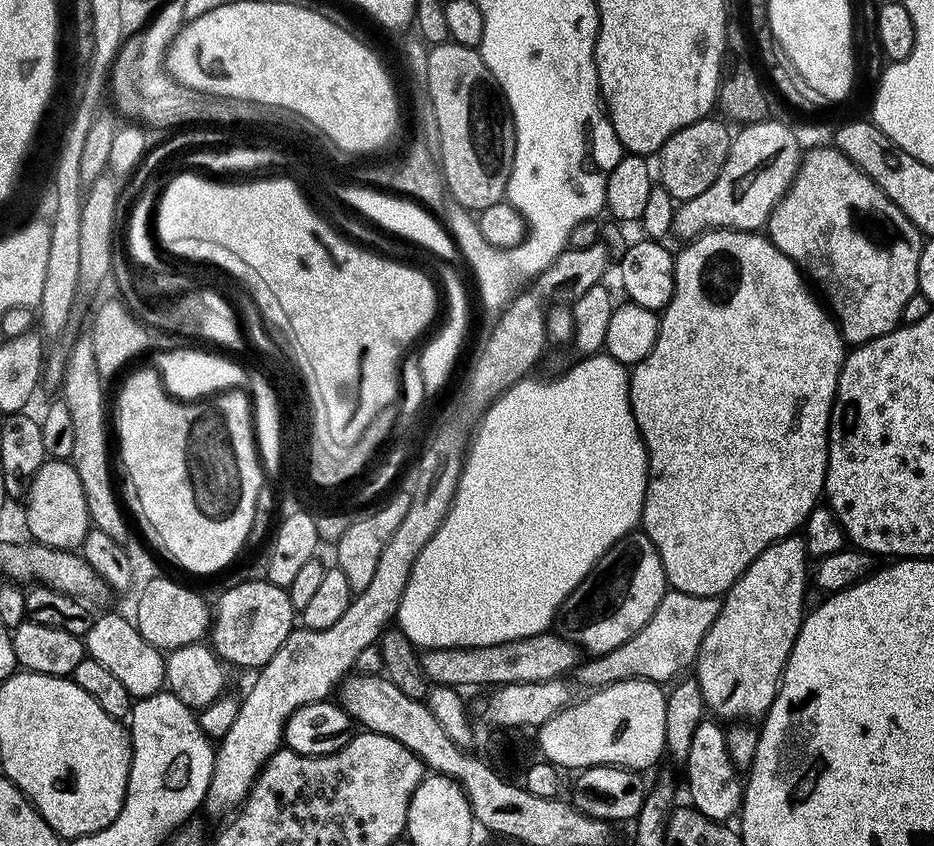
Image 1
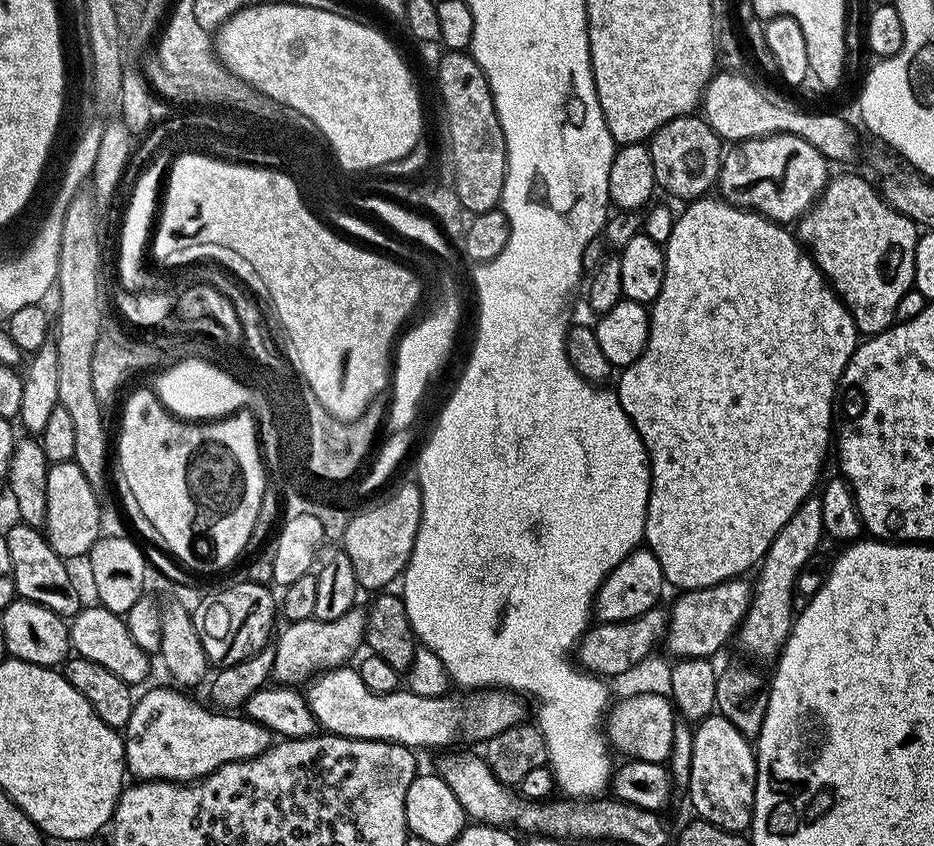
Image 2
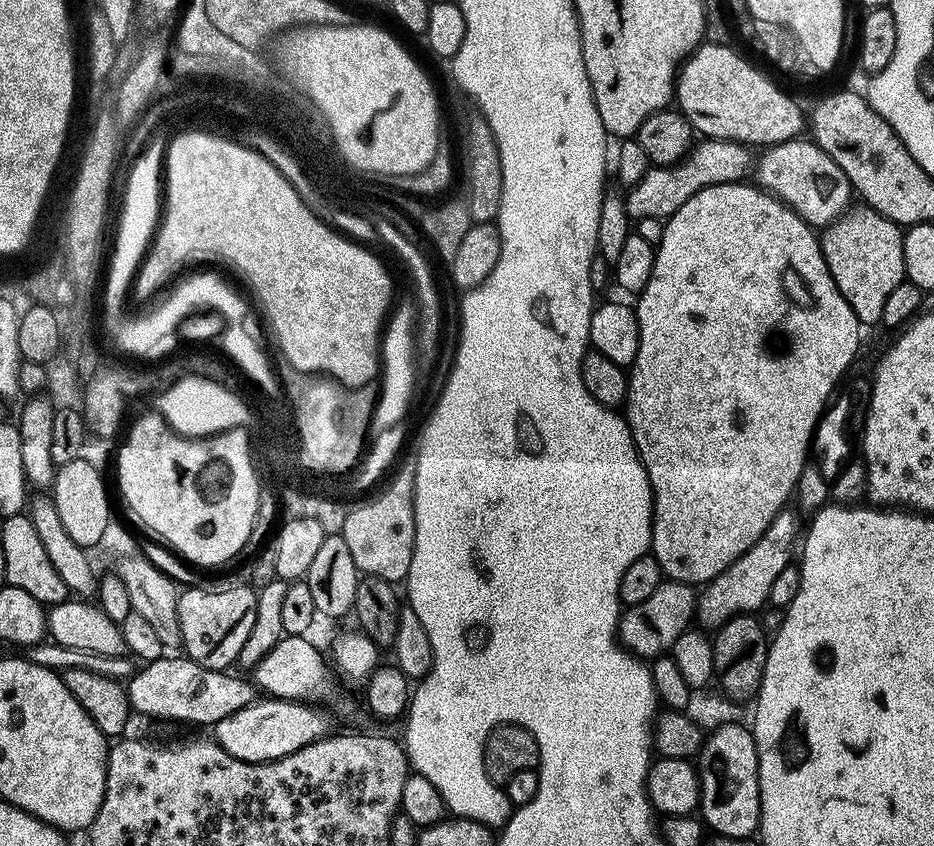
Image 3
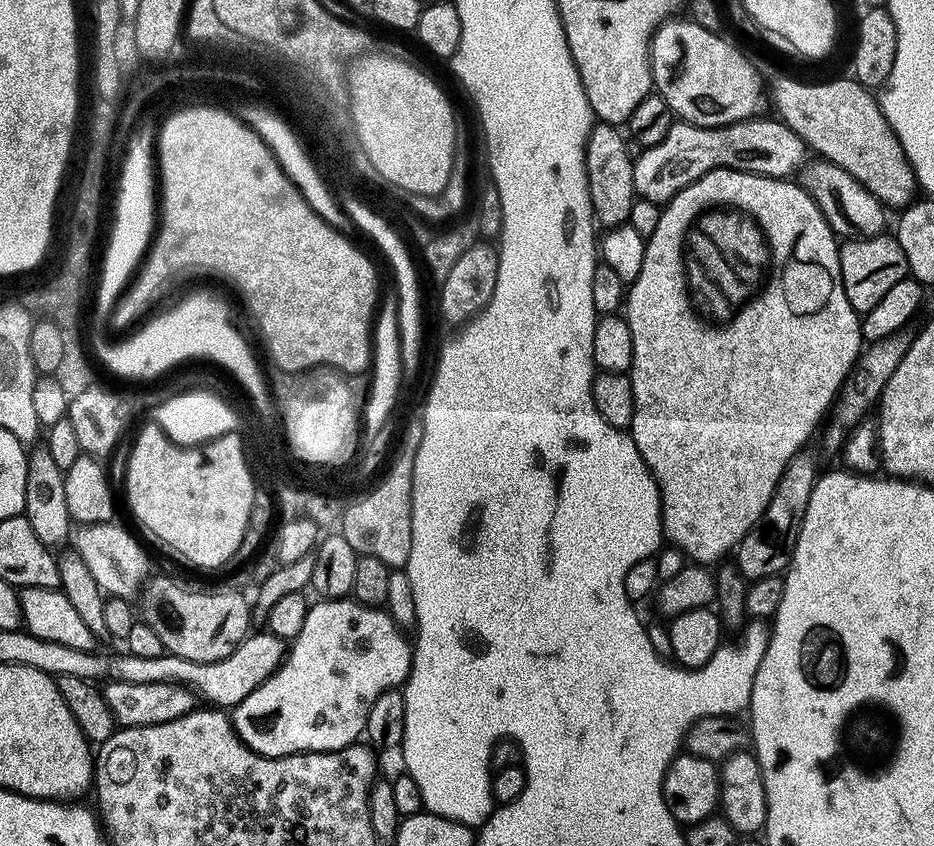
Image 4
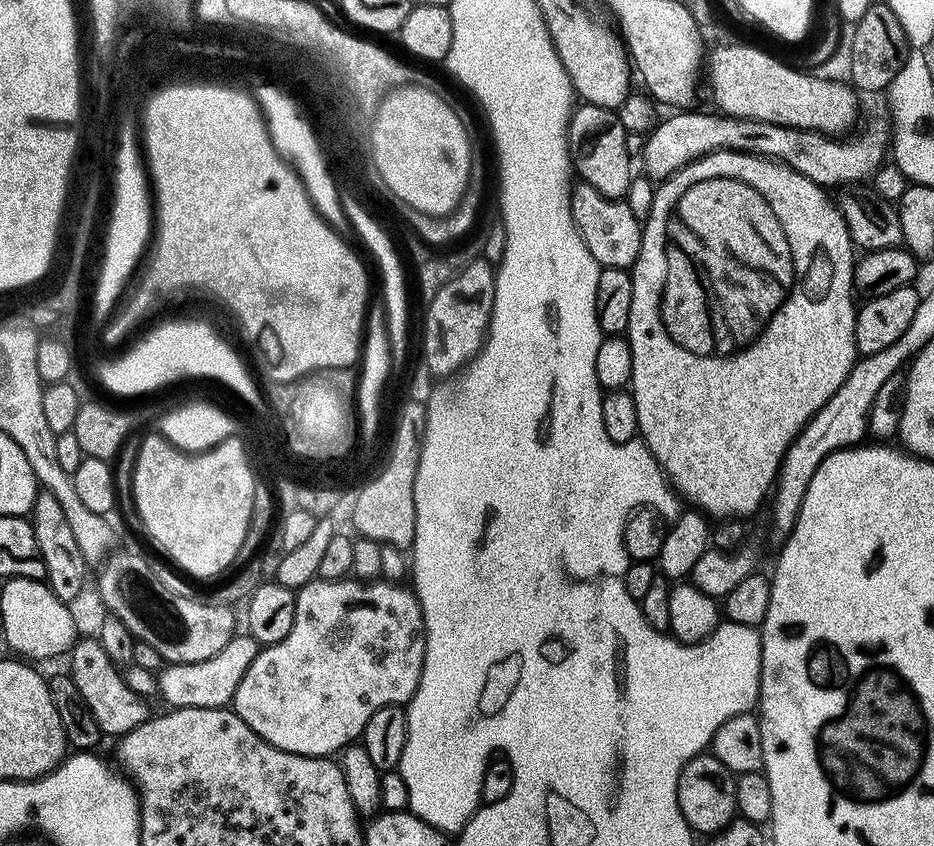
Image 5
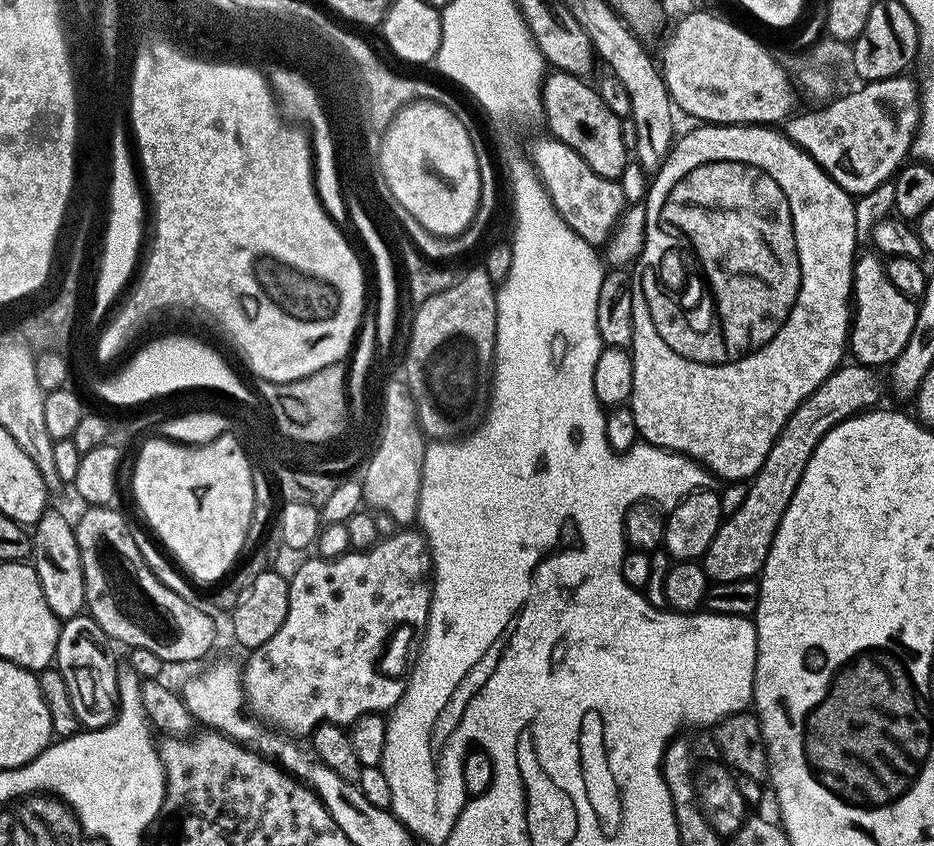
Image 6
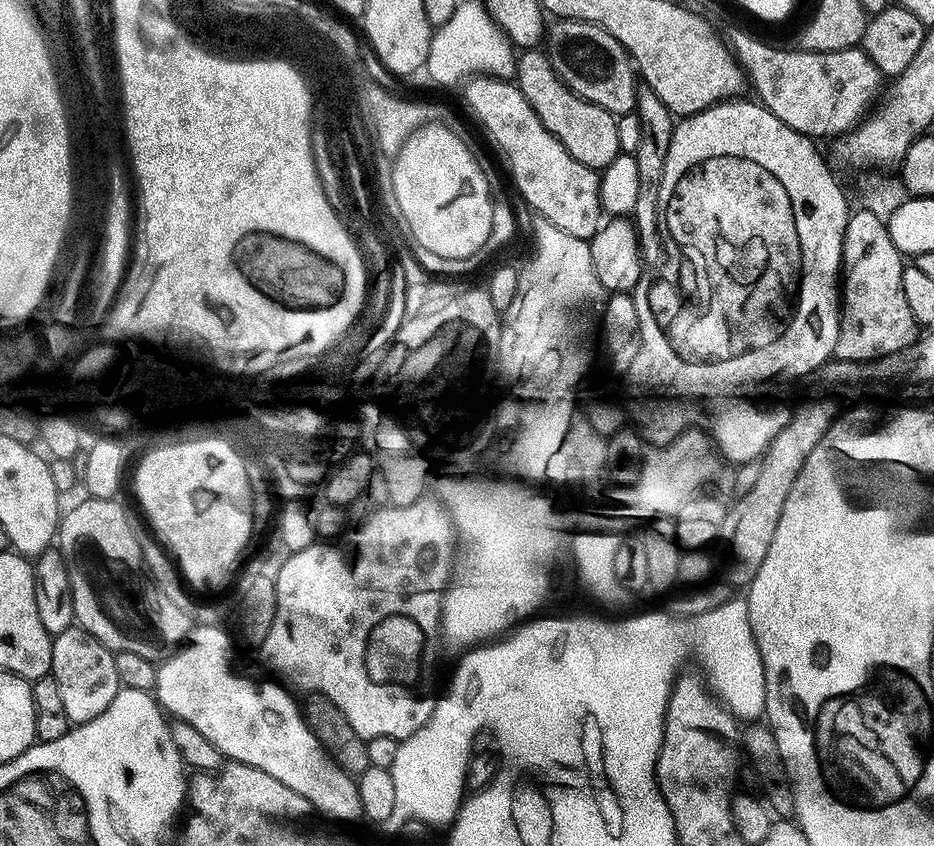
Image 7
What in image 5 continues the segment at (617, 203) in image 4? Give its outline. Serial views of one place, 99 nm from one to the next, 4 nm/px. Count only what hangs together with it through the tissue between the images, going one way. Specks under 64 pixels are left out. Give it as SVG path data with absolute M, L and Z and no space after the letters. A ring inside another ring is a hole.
M581 103L568 123L568 147L575 171L583 183L594 186L611 200L624 200L634 179L634 158L626 150L627 134L613 109L593 104Z

